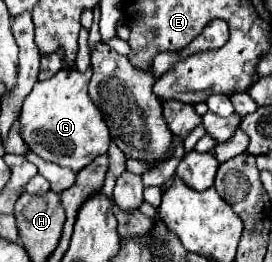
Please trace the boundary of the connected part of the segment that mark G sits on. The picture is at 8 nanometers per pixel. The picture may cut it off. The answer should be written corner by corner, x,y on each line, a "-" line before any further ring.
61,69
45,81
37,81
33,91
25,97
21,109
21,139
25,145
45,161
69,167
73,173
89,165
97,155
107,153
109,129
101,111
87,95
91,69
79,73
77,69

